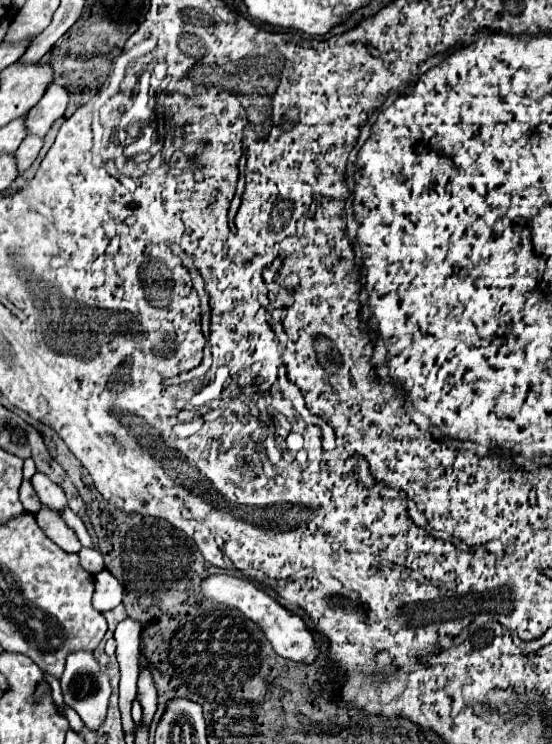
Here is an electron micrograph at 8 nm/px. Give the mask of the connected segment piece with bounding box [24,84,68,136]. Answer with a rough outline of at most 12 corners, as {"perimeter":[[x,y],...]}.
{"perimeter":[[58,84],[24,116],[28,134],[46,136],[68,104]]}

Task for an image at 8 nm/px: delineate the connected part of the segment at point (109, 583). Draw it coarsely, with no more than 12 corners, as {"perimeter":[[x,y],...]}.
{"perimeter":[[108,570],[94,574],[98,612],[122,602],[122,586]]}

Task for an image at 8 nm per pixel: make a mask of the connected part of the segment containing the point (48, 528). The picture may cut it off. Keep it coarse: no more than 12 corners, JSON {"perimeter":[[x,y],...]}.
{"perimeter":[[42,508],[36,522],[66,552],[78,552],[74,530],[58,514]]}

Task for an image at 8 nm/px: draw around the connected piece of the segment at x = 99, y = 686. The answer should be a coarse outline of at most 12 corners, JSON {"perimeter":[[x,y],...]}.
{"perimeter":[[72,652],[60,678],[64,702],[100,726],[108,676],[92,652]]}

